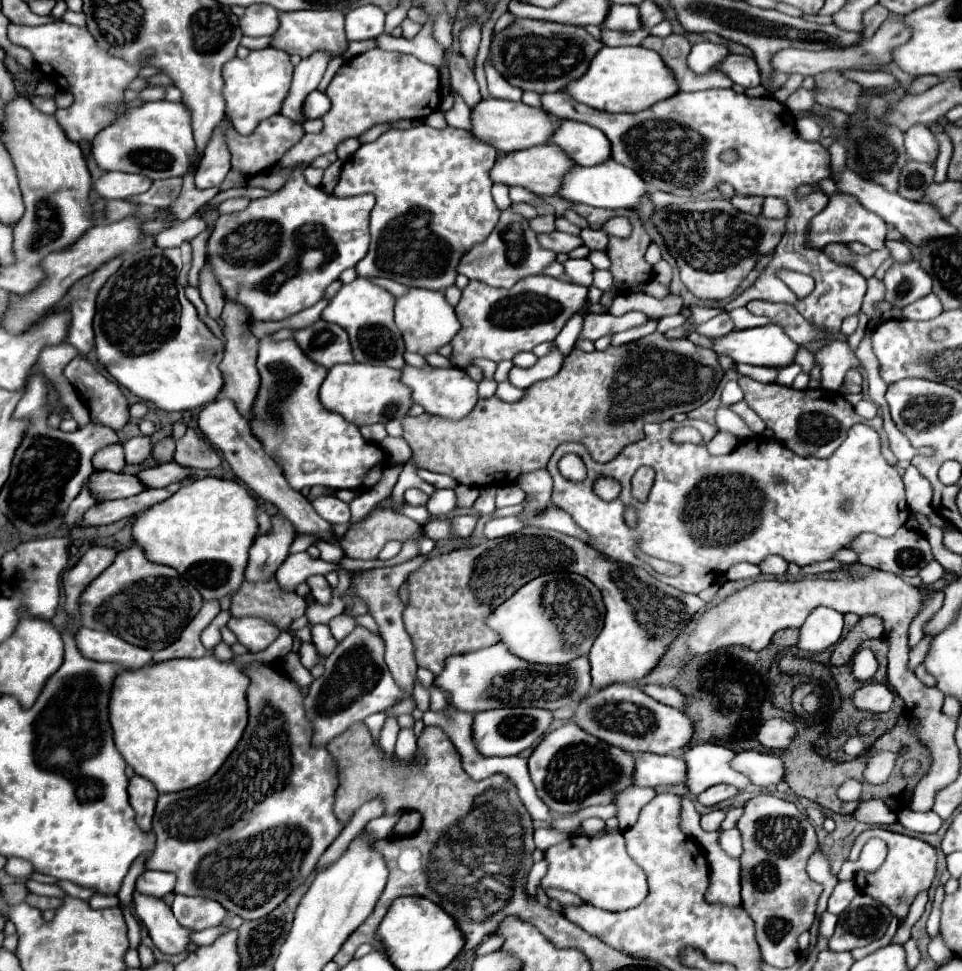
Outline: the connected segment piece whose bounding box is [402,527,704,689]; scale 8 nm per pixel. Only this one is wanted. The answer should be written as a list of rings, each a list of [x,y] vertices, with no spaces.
[[[526,527],[516,535],[490,539],[470,549],[428,559],[406,577],[408,603],[402,617],[416,647],[418,665],[436,675],[444,667],[446,657],[494,645],[498,637],[484,625],[484,617],[528,581],[554,571],[580,573],[602,593],[606,605],[604,629],[588,655],[594,689],[642,679],[656,667],[666,647],[684,629],[690,617],[704,607],[700,597],[664,585],[640,567],[626,565],[624,569],[602,553],[596,553],[578,537]]]

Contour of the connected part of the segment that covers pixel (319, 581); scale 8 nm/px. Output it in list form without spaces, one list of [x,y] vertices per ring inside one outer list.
[[[312,575],[308,577],[308,585],[310,585],[310,593],[314,595],[316,603],[320,605],[328,605],[332,599],[332,589],[328,585],[328,581],[322,575]]]

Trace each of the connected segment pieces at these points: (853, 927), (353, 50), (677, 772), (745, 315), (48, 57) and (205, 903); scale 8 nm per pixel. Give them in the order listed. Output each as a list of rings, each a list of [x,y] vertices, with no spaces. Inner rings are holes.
[[[858,893],[838,915],[834,935],[828,939],[828,949],[852,951],[856,947],[864,947],[886,933],[890,919],[892,913],[886,905],[864,893]]]
[[[376,38],[368,39],[364,41],[353,41],[349,42],[348,49],[343,55],[345,60],[350,60],[352,57],[356,55],[362,54],[370,49],[376,48]]]
[[[642,753],[634,759],[632,785],[638,787],[658,787],[684,783],[684,761],[672,755]]]
[[[746,306],[734,307],[732,311],[727,311],[731,319],[734,321],[734,330],[742,330],[748,328],[754,328],[768,324],[767,317],[760,317],[751,314]]]
[[[68,23],[62,25],[40,25],[40,27],[24,27],[24,25],[8,25],[8,39],[20,47],[26,47],[38,69],[56,83],[58,87],[70,91],[74,95],[74,103],[68,109],[58,109],[56,119],[60,127],[66,131],[70,141],[92,141],[94,135],[110,125],[120,113],[112,113],[106,109],[108,103],[124,103],[126,85],[138,75],[142,65],[128,65],[120,61],[120,57],[108,57],[86,27],[74,27]]]
[[[176,895],[172,903],[172,913],[182,927],[188,927],[194,931],[216,927],[228,915],[228,911],[214,899],[186,897],[186,895]]]

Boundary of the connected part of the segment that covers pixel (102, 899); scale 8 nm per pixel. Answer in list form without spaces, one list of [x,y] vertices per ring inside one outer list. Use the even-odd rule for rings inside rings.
[[[92,895],[90,897],[90,907],[92,909],[104,909],[104,907],[116,907],[118,905],[118,897],[110,897],[110,895]]]

